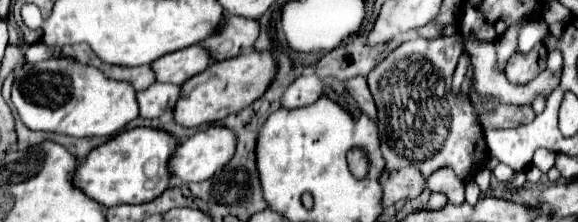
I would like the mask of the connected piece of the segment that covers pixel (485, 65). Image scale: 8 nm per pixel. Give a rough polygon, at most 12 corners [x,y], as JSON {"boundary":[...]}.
{"boundary":[[458,36],[472,60],[474,88],[506,104],[532,104],[558,82],[544,70],[536,80],[514,86],[496,62],[494,42]]}

